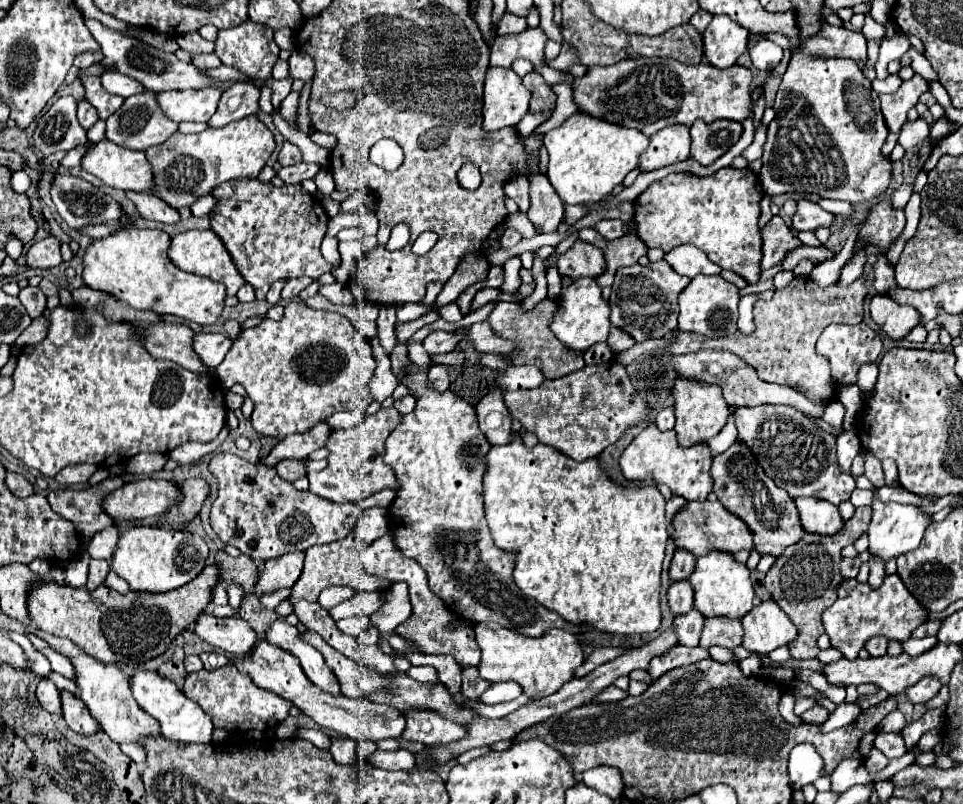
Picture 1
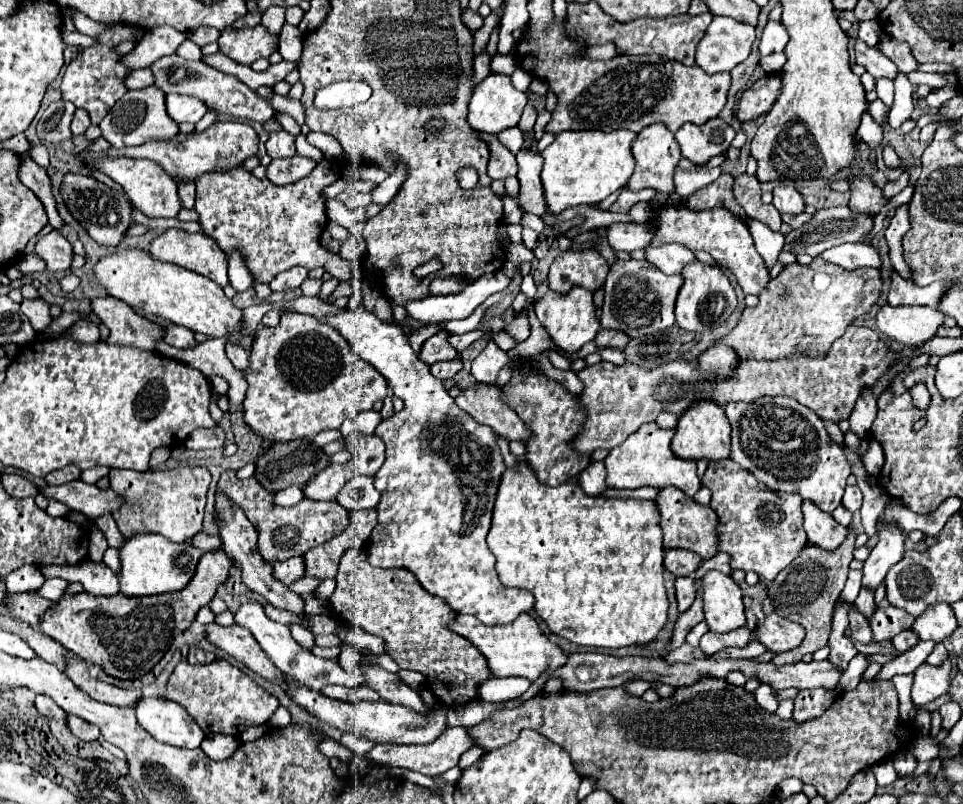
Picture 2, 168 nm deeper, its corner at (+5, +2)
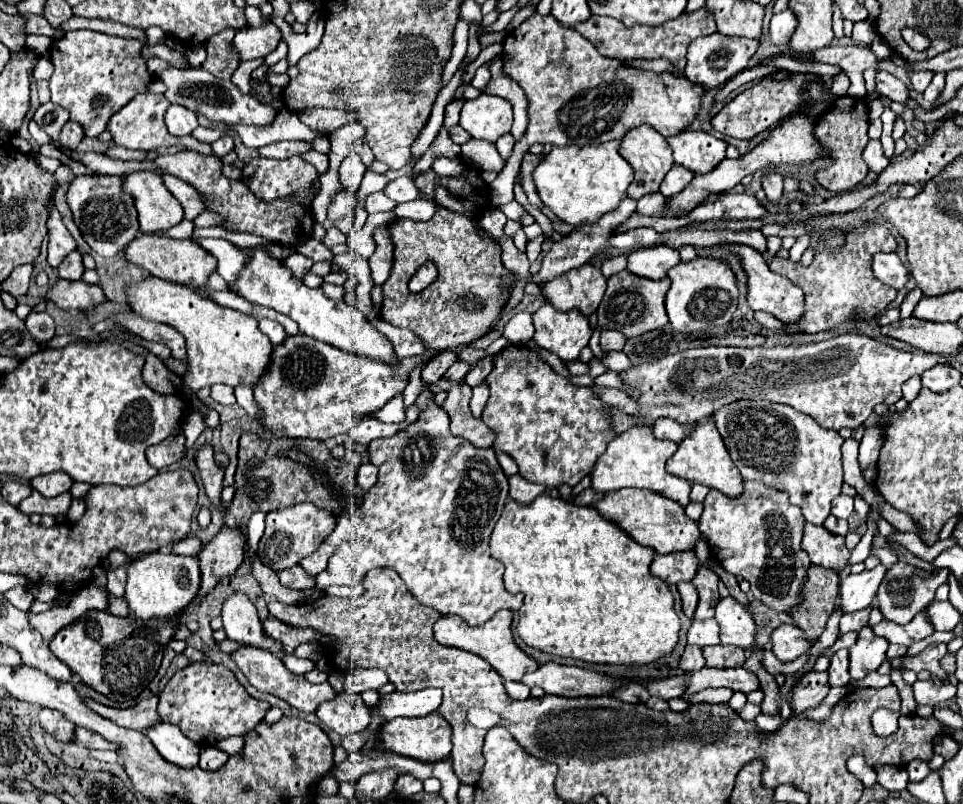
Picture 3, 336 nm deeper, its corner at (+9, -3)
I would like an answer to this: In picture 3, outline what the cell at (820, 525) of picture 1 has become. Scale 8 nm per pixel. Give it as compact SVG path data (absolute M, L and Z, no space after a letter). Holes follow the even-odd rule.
M805 523L803 529L803 545L811 563L841 571L847 565L849 551L845 547L845 537L829 533L825 527L817 527L811 523Z

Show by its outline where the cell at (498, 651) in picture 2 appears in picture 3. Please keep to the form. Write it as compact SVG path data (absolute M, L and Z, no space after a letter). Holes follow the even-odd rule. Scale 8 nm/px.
M503 609L493 619L489 619L489 623L483 623L483 625L477 625L477 627L467 625L457 615L447 615L447 617L441 617L435 623L433 629L435 629L435 639L441 645L449 645L449 647L457 647L457 649L465 649L469 653L475 653L475 655L483 657L503 679L521 681L525 673L537 671L539 663L533 657L529 657L523 649L517 647L517 643L513 639L511 623L513 623L513 613L507 611L507 609Z

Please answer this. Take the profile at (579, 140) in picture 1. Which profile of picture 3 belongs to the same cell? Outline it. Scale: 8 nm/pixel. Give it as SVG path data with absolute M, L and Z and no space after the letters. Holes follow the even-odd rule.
M607 141L599 145L565 145L553 147L545 161L533 171L537 193L545 207L549 207L559 219L569 225L595 223L601 215L617 209L629 183L633 181L633 169L619 155L621 141Z

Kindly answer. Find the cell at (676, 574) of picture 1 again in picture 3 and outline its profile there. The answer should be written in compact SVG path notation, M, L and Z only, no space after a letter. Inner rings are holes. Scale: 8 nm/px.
M693 551L655 555L651 563L651 573L661 577L669 585L675 585L679 581L691 581L697 569L699 569L699 561Z

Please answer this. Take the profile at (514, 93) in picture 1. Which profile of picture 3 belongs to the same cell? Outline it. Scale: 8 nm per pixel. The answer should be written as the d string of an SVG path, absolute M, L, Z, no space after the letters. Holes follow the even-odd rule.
M481 93L461 109L461 127L473 139L485 139L495 143L501 135L511 131L513 105L497 95Z

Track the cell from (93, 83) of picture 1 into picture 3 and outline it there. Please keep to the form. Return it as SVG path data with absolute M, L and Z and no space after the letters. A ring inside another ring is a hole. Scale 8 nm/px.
M77 29L65 33L51 45L51 61L55 73L49 79L51 101L69 111L71 119L81 123L87 137L97 137L113 113L129 103L137 93L145 93L151 81L147 65L141 57L143 43L139 39L111 37L105 33Z

